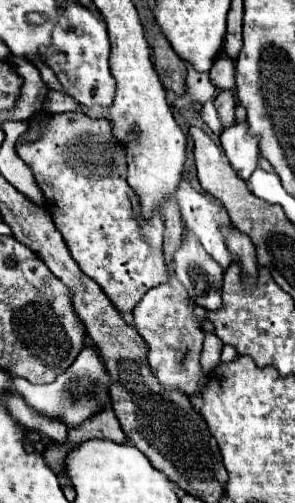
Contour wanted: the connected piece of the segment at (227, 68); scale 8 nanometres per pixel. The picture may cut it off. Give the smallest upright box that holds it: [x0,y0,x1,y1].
[209,54,235,90]

